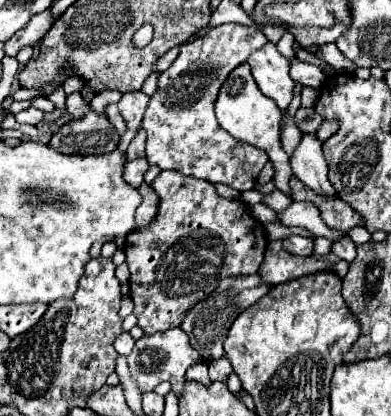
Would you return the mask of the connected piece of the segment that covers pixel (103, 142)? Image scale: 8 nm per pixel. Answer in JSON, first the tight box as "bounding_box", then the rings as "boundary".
{"bounding_box":[49,112,119,154],"boundary":[[[89,112],[83,120],[73,120],[51,136],[49,146],[63,154],[105,154],[119,144],[119,134],[105,114]]]}

